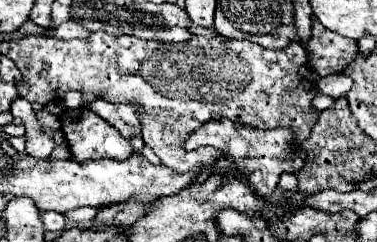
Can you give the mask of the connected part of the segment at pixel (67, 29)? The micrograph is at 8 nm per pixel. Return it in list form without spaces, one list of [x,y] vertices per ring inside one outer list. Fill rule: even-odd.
[[[66,21],[66,23],[58,25],[56,29],[50,29],[48,37],[56,37],[56,39],[82,39],[82,37],[88,37],[88,33],[84,31],[82,25],[76,25],[74,21]]]

